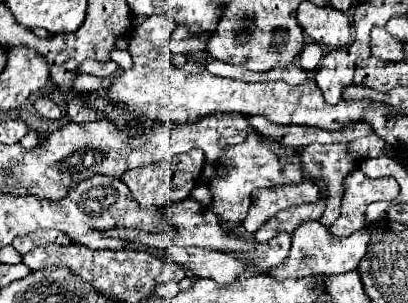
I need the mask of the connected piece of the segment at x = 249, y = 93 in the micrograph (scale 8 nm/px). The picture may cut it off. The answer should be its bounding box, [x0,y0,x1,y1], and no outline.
[88,16,360,130]

